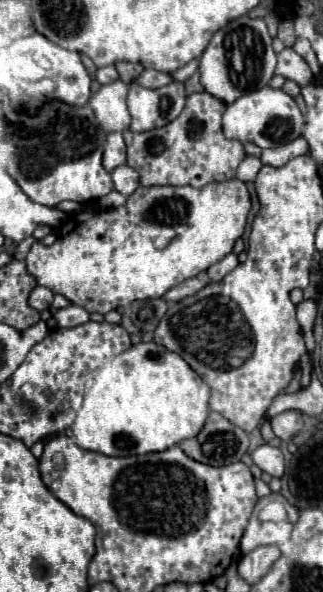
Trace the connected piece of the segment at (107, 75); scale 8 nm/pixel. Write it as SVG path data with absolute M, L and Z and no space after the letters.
M114 65L102 67L102 69L98 69L96 79L98 79L102 85L106 85L106 83L110 83L110 81L116 81L116 79L118 79L118 71L116 71L116 67L114 67Z

